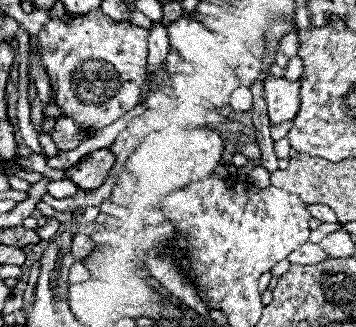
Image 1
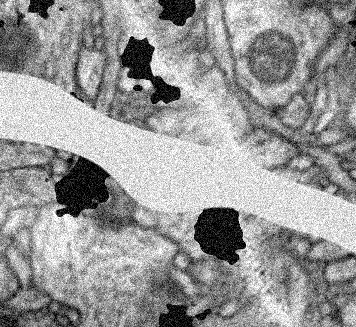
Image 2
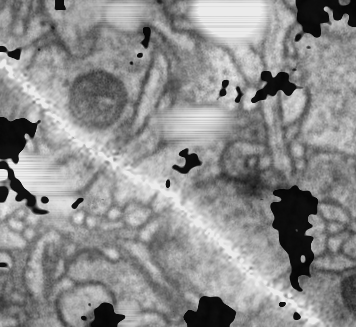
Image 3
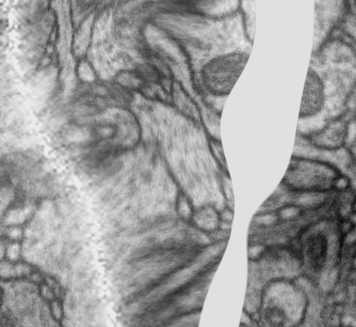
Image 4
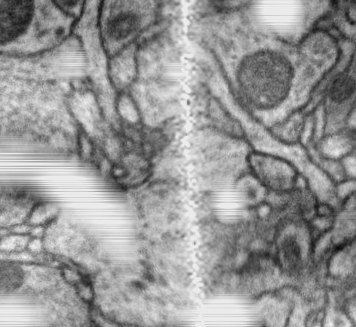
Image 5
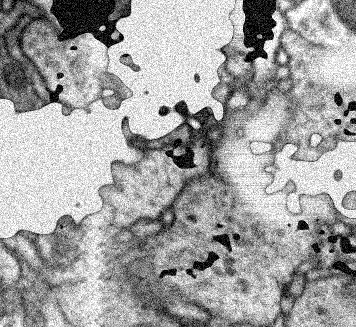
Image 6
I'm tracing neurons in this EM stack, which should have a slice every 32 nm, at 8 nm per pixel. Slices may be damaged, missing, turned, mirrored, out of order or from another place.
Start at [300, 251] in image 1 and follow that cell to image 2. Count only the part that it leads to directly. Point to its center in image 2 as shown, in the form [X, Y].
[23, 301]

